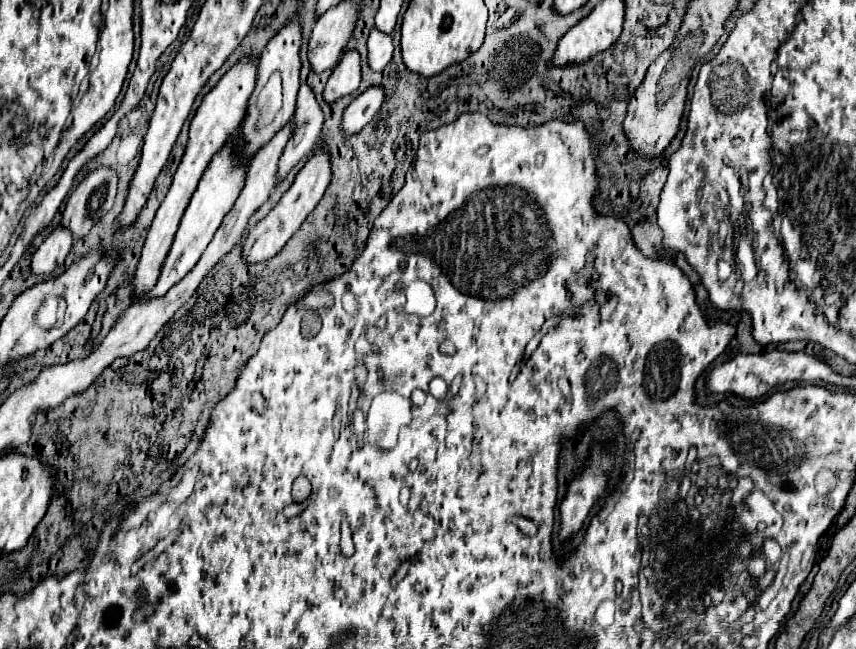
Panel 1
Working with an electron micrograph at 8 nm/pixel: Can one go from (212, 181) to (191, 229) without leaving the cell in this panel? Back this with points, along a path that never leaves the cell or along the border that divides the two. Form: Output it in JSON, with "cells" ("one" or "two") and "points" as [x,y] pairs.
{"cells":"one","points":[[208,205]]}

